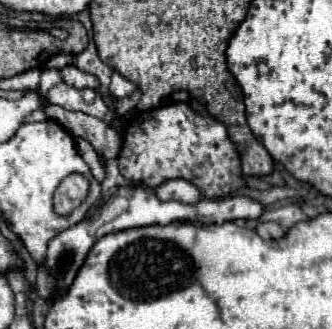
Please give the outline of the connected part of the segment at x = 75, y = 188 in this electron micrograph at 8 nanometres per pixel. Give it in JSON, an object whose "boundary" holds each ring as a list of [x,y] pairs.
{"boundary":[[[69,174],[55,190],[53,206],[61,216],[71,214],[89,194],[89,182],[83,174]]]}

